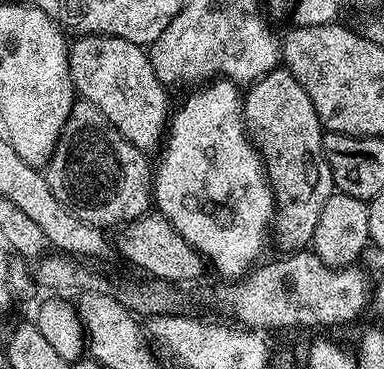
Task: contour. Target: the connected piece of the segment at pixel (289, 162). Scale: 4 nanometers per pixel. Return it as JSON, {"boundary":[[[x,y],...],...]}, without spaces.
{"boundary":[[[284,67],[268,71],[245,90],[242,117],[250,140],[266,165],[274,192],[272,241],[282,251],[302,251],[314,240],[316,222],[324,203],[336,192],[332,171],[322,150],[324,132],[308,91]]]}

